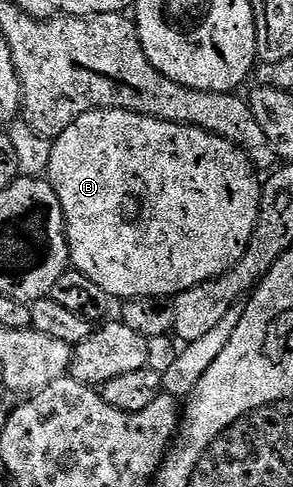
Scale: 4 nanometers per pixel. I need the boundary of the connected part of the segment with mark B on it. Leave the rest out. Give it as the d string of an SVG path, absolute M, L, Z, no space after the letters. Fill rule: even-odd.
M94 109L81 115L59 137L54 138L52 155L45 174L53 191L57 191L57 199L61 199L63 221L67 225L67 246L71 252L71 265L84 273L101 291L105 291L113 299L130 299L133 297L174 298L189 291L189 287L197 287L201 283L211 281L223 273L228 273L247 253L251 236L257 227L259 208L263 198L263 187L257 170L250 159L233 143L221 139L212 133L206 133L192 125L178 125L161 119L146 117L143 113L131 113L127 109Z

